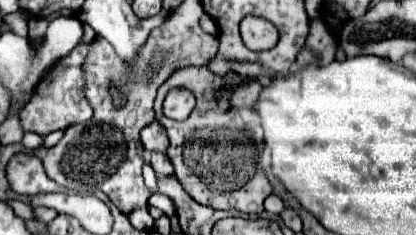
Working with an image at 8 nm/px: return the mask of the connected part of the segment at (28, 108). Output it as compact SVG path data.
M79 44L71 56L63 58L51 72L43 76L31 102L27 102L19 112L23 130L37 132L37 134L49 134L53 130L91 120L93 108L85 96L85 80L83 80L83 64L85 64L87 54L89 54L89 44Z

